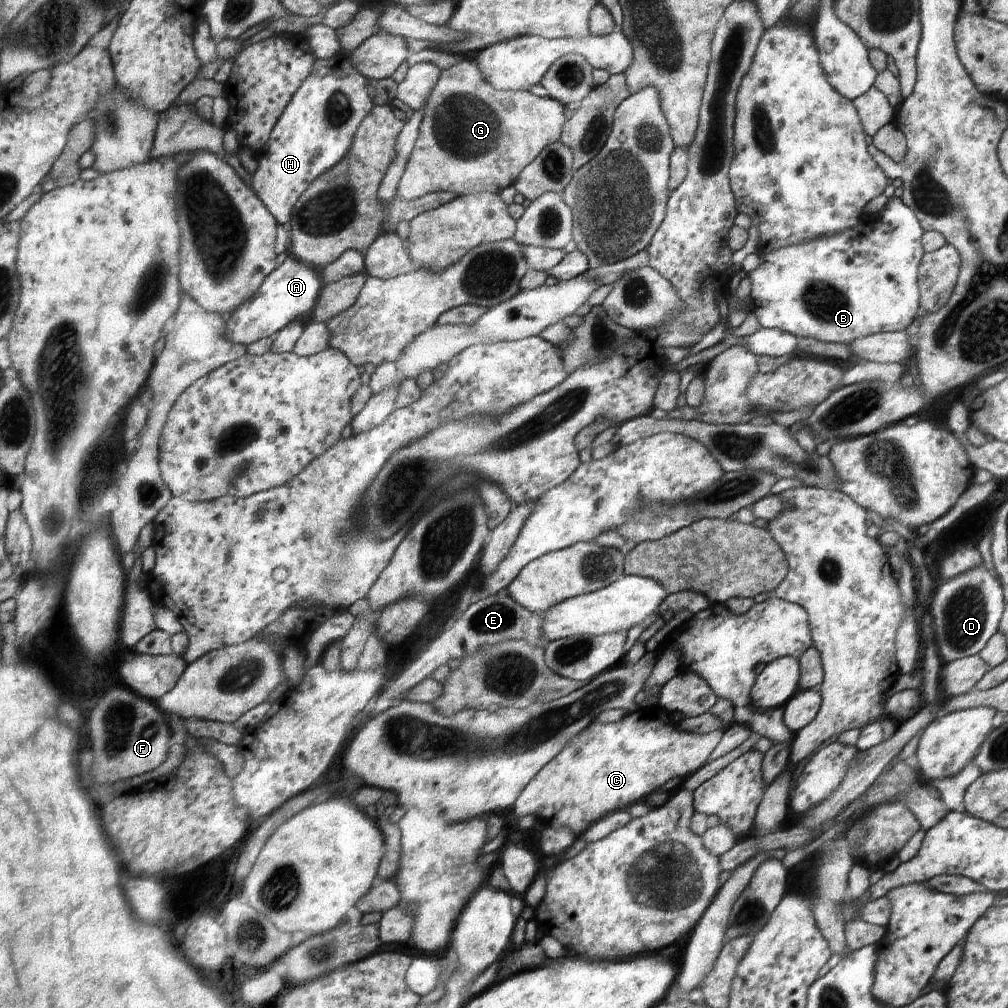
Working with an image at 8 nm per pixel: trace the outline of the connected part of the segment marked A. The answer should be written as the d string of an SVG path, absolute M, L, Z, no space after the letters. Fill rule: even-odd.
M288 252L288 258L282 262L280 268L276 268L263 284L259 291L243 303L234 313L228 314L226 318L227 340L236 345L247 345L269 337L274 332L280 332L284 327L294 321L294 318L304 318L312 310L312 306L318 300L320 292L320 280L318 276L302 262Z

